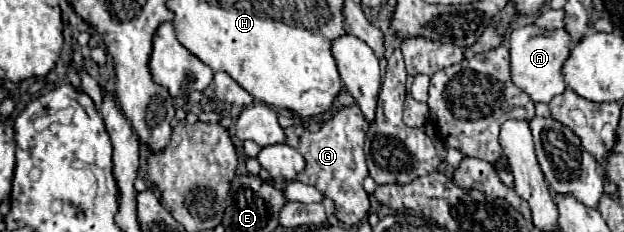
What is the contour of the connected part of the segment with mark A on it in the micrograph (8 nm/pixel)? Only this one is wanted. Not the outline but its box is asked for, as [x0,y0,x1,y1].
[509,25,571,103]

